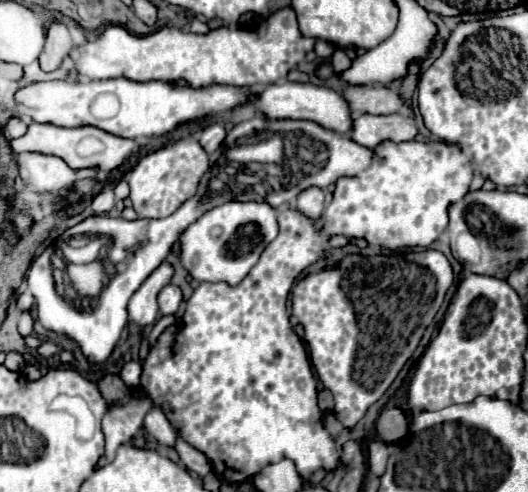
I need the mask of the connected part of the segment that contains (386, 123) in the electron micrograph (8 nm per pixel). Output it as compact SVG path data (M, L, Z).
M400 113L394 115L360 115L352 119L350 139L362 147L378 147L382 141L412 141L418 129L412 117L404 117Z

